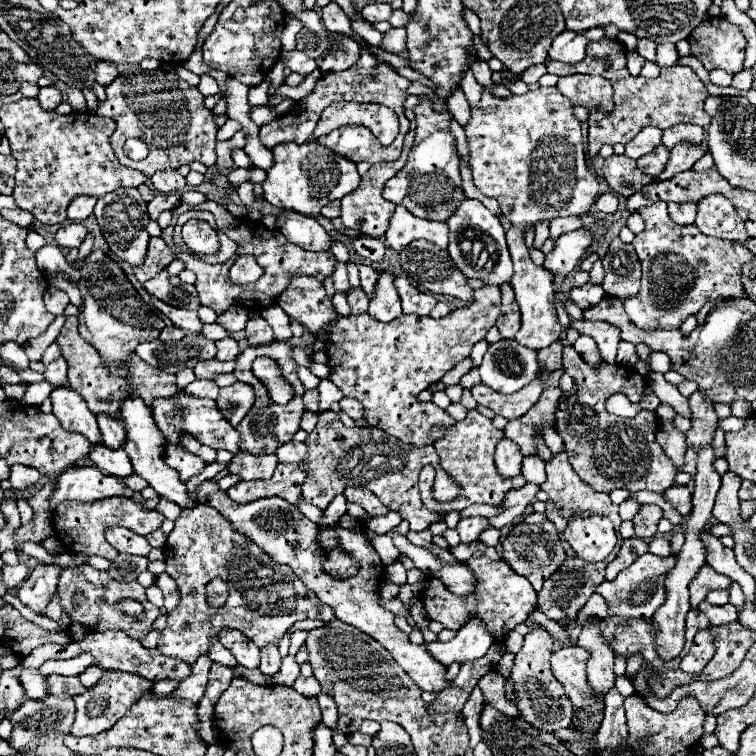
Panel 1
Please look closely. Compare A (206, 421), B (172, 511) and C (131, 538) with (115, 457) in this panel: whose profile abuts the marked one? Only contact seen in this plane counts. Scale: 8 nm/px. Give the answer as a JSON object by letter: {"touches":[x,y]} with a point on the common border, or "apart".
{"A":"apart","B":"apart","C":"apart"}

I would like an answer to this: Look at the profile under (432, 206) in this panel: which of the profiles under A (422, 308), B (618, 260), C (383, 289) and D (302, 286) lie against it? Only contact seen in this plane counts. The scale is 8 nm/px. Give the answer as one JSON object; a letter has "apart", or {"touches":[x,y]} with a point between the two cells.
{"A":"apart","B":"apart","C":"apart","D":"apart"}

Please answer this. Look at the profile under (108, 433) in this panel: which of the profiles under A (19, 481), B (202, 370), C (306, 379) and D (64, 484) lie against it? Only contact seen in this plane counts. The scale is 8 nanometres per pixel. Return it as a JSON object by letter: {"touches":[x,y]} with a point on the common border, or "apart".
{"A":"apart","B":"apart","C":"apart","D":"apart"}

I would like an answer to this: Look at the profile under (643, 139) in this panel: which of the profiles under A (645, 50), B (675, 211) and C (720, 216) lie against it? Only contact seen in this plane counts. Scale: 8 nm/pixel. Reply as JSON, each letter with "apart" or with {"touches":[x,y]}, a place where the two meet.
{"A":"apart","B":"apart","C":"apart"}

